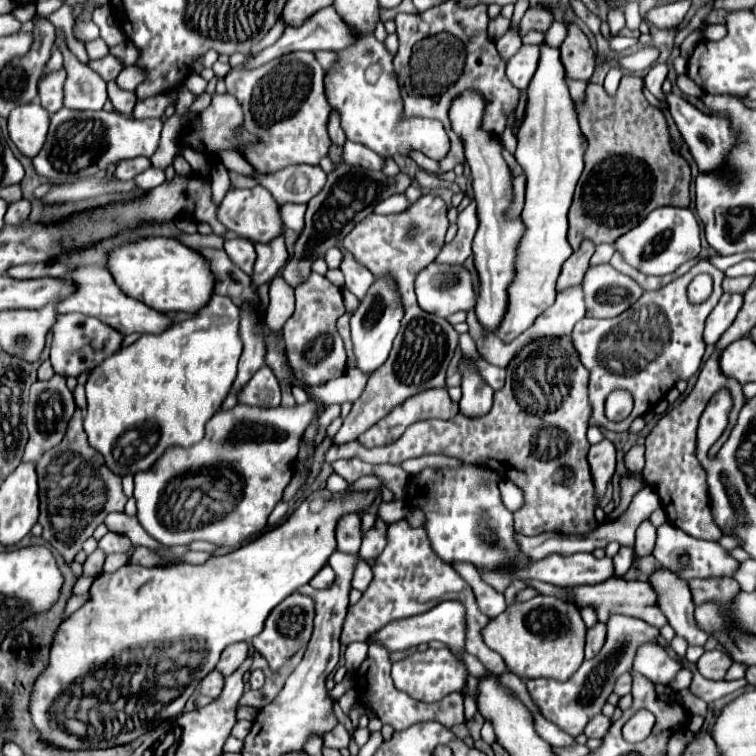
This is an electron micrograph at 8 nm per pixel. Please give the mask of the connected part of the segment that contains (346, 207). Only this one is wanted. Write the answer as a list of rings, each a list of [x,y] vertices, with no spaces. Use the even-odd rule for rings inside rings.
[[[338,164],[338,168],[332,174],[328,174],[328,182],[326,182],[324,190],[308,202],[304,230],[300,232],[300,236],[294,244],[292,258],[282,268],[282,278],[292,288],[298,288],[300,282],[306,282],[306,278],[312,272],[314,260],[324,256],[328,248],[338,246],[342,242],[342,238],[348,232],[352,232],[352,228],[374,210],[376,200],[382,202],[384,198],[388,198],[396,192],[404,192],[410,186],[410,182],[412,180],[406,174],[398,174],[394,178],[390,178],[384,172],[370,172],[364,168],[350,168],[350,166]],[[374,186],[378,186],[378,192],[374,192]]]

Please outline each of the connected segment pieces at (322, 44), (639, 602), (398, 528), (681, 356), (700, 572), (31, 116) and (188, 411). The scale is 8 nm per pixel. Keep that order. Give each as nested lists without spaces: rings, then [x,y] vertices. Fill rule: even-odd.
[[[332,6],[328,8],[322,8],[318,12],[314,12],[310,18],[306,18],[304,24],[300,26],[286,26],[282,38],[268,46],[266,50],[262,50],[260,54],[256,54],[248,64],[244,64],[244,68],[256,68],[256,66],[262,66],[282,54],[290,54],[290,52],[296,52],[296,50],[310,50],[310,52],[318,52],[318,50],[334,50],[334,52],[340,52],[346,48],[346,42],[350,42],[350,30],[346,30],[346,24],[338,18],[336,10]]]
[[[612,576],[606,582],[594,584],[594,586],[578,586],[578,588],[568,588],[578,606],[588,606],[592,604],[596,608],[598,620],[600,622],[608,622],[610,614],[626,614],[626,616],[634,616],[634,618],[642,618],[644,622],[656,626],[656,628],[664,628],[668,624],[666,616],[662,614],[662,610],[658,608],[658,594],[652,588],[650,582],[642,582],[642,580],[624,580],[620,576]]]
[[[406,520],[394,522],[388,528],[388,544],[384,552],[378,556],[378,562],[372,568],[372,572],[374,578],[370,586],[366,588],[358,604],[348,608],[340,636],[340,642],[344,646],[354,640],[366,640],[370,634],[386,626],[386,622],[424,614],[444,600],[462,602],[470,618],[468,582],[454,570],[454,566],[438,562],[438,558],[434,558],[434,552],[430,550],[430,542],[426,542],[426,530],[412,528]]]
[[[702,260],[700,264],[692,266],[684,276],[672,280],[670,284],[644,292],[634,306],[630,306],[626,312],[622,312],[616,318],[582,318],[576,322],[570,338],[572,346],[576,348],[580,362],[590,372],[588,382],[588,398],[590,398],[590,426],[604,426],[612,432],[628,432],[634,418],[646,414],[650,406],[654,408],[656,402],[668,394],[674,384],[684,378],[688,380],[702,364],[704,356],[704,342],[702,342],[702,330],[704,320],[716,306],[718,298],[722,296],[722,278],[724,272],[716,270],[712,264]],[[698,274],[710,274],[714,280],[714,290],[708,300],[700,304],[692,304],[688,300],[688,284]],[[624,388],[630,390],[634,396],[634,410],[630,418],[622,422],[608,422],[604,416],[604,400],[610,390]]]
[[[666,522],[666,524],[662,524],[658,528],[658,538],[656,538],[656,546],[654,546],[654,558],[666,570],[676,572],[686,582],[690,582],[692,578],[724,578],[724,576],[732,578],[734,572],[740,566],[740,562],[726,548],[722,548],[718,542],[690,538],[682,530],[670,526],[670,522]]]
[[[38,104],[18,106],[8,116],[10,140],[22,154],[34,158],[42,150],[42,144],[46,140],[48,122],[50,114],[46,114],[42,106]]]
[[[218,294],[198,312],[198,318],[172,324],[162,334],[142,334],[134,344],[120,348],[114,356],[106,358],[88,376],[84,430],[90,446],[104,456],[110,472],[122,478],[148,470],[172,446],[198,444],[204,438],[206,422],[220,410],[220,404],[232,390],[240,352],[238,308],[230,298]]]

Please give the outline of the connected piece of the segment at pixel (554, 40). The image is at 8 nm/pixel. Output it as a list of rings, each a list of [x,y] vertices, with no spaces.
[[[558,20],[558,22],[554,22],[554,24],[550,26],[550,30],[546,32],[544,42],[546,42],[548,46],[558,48],[558,46],[564,42],[564,38],[566,38],[566,22],[564,22],[564,20]]]

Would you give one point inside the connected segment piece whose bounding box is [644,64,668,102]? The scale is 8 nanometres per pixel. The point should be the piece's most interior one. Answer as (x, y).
(654, 78)

